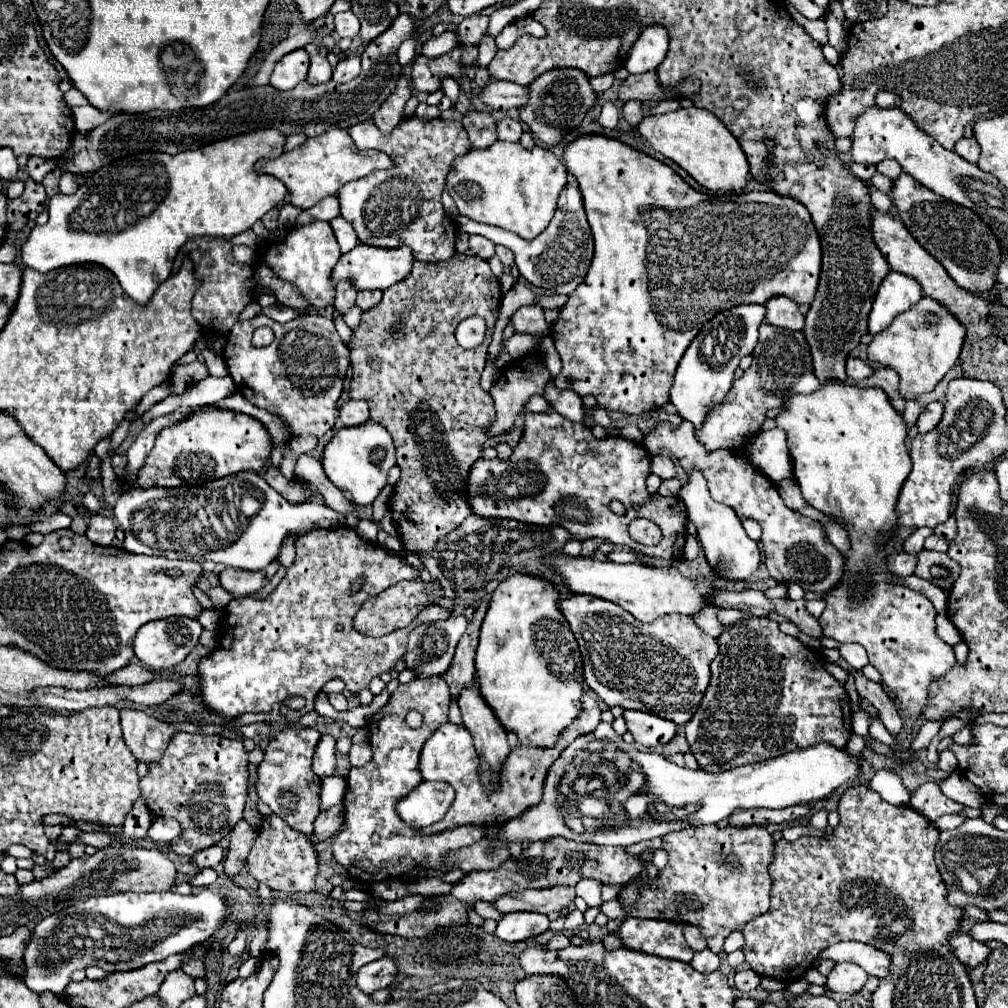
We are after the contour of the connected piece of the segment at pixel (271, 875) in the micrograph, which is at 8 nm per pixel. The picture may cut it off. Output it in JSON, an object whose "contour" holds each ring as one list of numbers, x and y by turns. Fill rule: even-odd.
{"contour":[[266,815,258,835,254,839,252,851,246,859,248,871,256,881,266,883,274,891,314,891,314,875,318,871,318,853,314,843,306,833,290,829,278,815]]}

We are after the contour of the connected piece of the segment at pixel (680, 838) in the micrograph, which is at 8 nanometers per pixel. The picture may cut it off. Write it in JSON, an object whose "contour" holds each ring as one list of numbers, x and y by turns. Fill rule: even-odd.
{"contour":[[716,825,686,827,686,829,682,829,682,831,668,833,668,835,662,839,662,847,668,851,668,865,658,873,656,879,652,879,652,881,642,889,642,895,640,895,640,899,638,899,636,903,632,903,632,905,622,903,622,905,626,907,626,911,628,911,628,917,668,919,668,921,676,921,676,923,698,925,698,927,702,927,702,931,704,931,704,935,706,935,706,939,708,939,708,947,710,947,710,951,720,953,720,951,722,951,722,943,724,943,724,939,728,937,728,933,732,933,732,931,736,931,736,929,742,929,750,919,754,919,754,917,758,917,758,915,762,915,762,913,768,911,768,907,770,907,770,895,768,895,768,893,770,893,770,885,772,885,772,879,770,879,770,875,768,875,768,865,770,865,772,855,774,855,774,841,772,841,770,833,768,833,762,825,750,825,750,827,740,827,740,829,736,829,736,827,718,829]]}

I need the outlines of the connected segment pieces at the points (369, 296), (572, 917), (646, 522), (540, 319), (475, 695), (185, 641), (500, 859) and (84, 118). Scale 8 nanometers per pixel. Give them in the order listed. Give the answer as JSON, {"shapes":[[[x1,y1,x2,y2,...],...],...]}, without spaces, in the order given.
{"shapes":[[[360,291,356,305,364,311,364,309,372,309,374,305,378,305,380,299,382,299,382,291]],[[574,909,574,911,568,913,566,923,564,923,564,929,566,929,566,931,576,931,576,929,580,929,580,927,584,927,584,915,582,915,578,909]],[[634,519,630,523,630,535,642,545,658,545,662,539,660,527,650,519]],[[540,305,520,307,510,323,514,325,514,333,528,333,528,335,546,335,550,333,550,325,544,319,544,309]],[[474,681,470,689,462,689,458,697,458,705,462,711,462,721,470,729,474,737,474,745,480,753,482,761,482,783,490,789,490,783,496,779,496,771,500,769,502,761,510,753,506,729,498,723,496,715,490,711,488,703,480,695,480,687]],[[170,617,158,619,142,625,134,637,134,655,154,671,176,667,186,655,198,645,198,637,202,633,202,625,190,617]],[[480,839,478,843,470,845,470,847,462,847,462,849,446,853,444,855,444,869,446,871,462,869,464,873,468,873,468,869,498,869,504,861,508,861,510,853,506,847,502,847,494,855,486,855,484,853,486,847,488,847,486,839]],[[84,105,84,107,72,109,72,115,74,115,76,131,88,133,88,131,92,131,94,127,102,125,104,121,108,121,114,113,112,113,112,111,100,111,100,109,94,109,94,105]]]}

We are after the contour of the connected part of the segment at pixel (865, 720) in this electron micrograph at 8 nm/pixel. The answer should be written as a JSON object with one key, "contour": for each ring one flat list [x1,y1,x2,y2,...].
{"contour":[[858,711,853,713,852,716,852,731,856,734,864,737,864,740,868,739,868,730,870,726,870,716,865,711]]}

